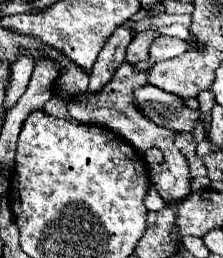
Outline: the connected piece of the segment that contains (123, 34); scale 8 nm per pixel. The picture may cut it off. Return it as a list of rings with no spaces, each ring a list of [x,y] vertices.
[[[124,23],[122,27],[118,27],[114,31],[114,35],[106,41],[106,45],[102,47],[94,67],[92,67],[92,73],[90,73],[90,85],[88,85],[88,91],[94,93],[94,91],[100,91],[102,85],[106,85],[114,71],[124,63],[124,55],[126,55],[126,45],[132,41],[132,23]]]

